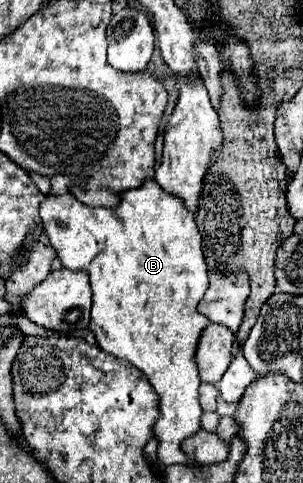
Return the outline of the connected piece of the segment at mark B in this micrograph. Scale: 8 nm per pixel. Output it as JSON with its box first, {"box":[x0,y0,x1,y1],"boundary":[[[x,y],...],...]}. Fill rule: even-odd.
{"box":[40,175,210,465],"boundary":[[[54,175],[50,183],[52,189],[40,205],[44,231],[66,269],[84,269],[90,273],[94,295],[90,329],[96,335],[98,347],[138,367],[160,395],[160,419],[154,425],[154,435],[160,441],[158,461],[164,465],[196,465],[196,461],[186,457],[180,449],[180,443],[200,429],[200,377],[194,353],[202,329],[210,323],[196,311],[198,301],[208,289],[208,269],[202,257],[202,237],[194,223],[194,213],[186,209],[180,197],[164,191],[152,177],[148,177],[138,189],[120,193],[120,203],[112,209],[82,205],[70,191],[72,183],[80,183],[80,179],[72,179],[70,175]]]}

